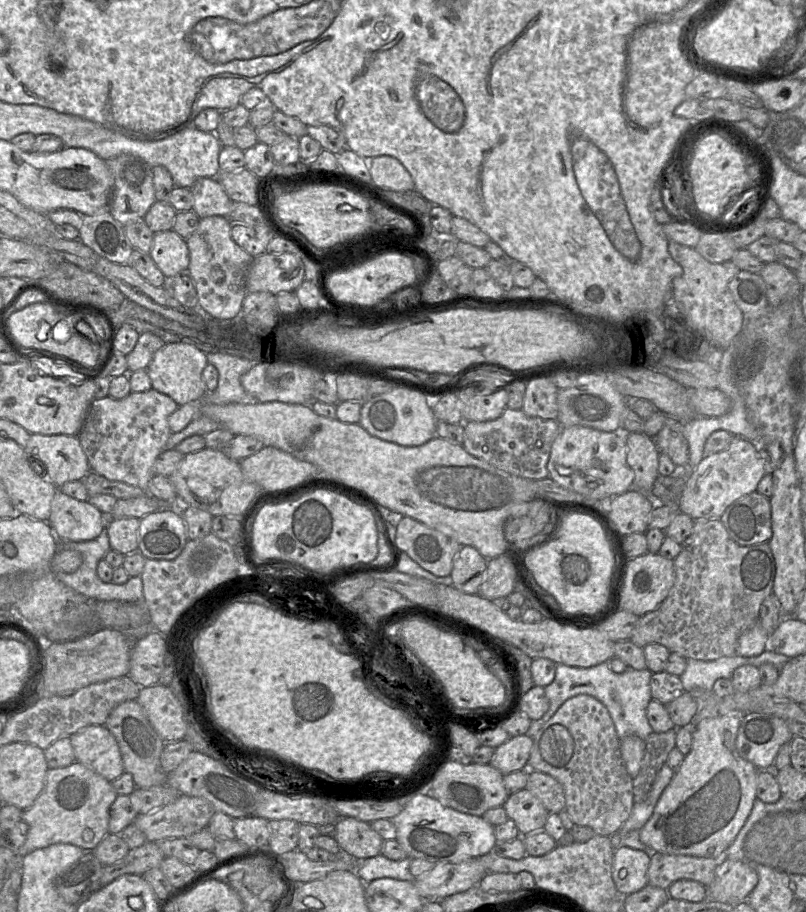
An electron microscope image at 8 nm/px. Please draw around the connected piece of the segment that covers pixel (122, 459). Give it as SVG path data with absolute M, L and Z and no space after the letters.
M153 388L131 392L125 398L106 396L94 399L78 435L87 456L90 471L112 481L120 481L147 490L153 475L153 465L165 450L172 432L169 416L179 405L168 395Z

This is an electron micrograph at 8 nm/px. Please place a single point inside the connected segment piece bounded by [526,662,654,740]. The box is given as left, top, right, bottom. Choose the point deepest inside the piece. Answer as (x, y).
(626, 695)

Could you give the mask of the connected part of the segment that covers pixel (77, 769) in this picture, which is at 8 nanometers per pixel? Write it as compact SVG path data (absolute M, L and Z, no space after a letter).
M77 761L66 767L48 769L42 792L30 808L22 811L28 832L24 844L15 855L22 857L33 850L57 843L92 851L109 833L109 811L117 795L110 781Z

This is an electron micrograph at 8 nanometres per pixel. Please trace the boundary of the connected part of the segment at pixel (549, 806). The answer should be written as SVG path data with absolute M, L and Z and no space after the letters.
M528 769L526 789L543 803L549 813L559 814L565 810L564 788L554 777Z

